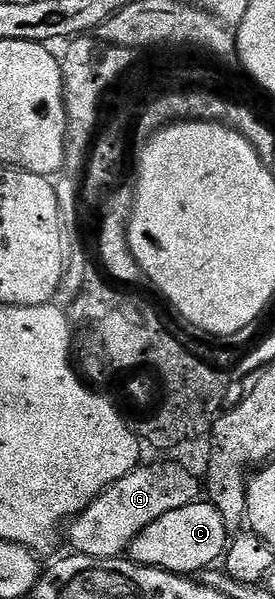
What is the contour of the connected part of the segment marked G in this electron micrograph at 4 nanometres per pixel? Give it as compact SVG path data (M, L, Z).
M154 463L151 467L140 465L132 473L120 477L120 481L112 484L107 491L101 491L80 514L69 520L70 543L75 552L97 559L117 559L129 552L132 541L152 525L152 521L160 521L164 513L172 513L172 509L184 509L184 505L192 505L199 502L204 487L198 479L186 467L178 463Z

